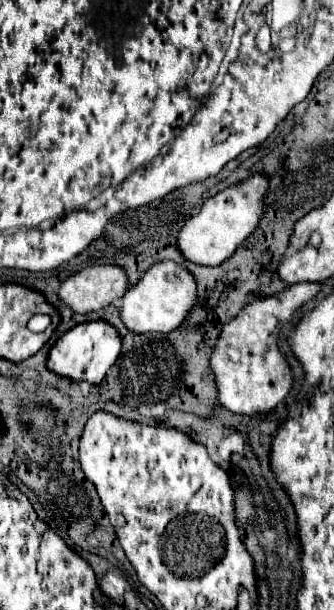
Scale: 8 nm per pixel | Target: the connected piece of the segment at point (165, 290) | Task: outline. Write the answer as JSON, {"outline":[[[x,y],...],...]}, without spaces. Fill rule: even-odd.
{"outline":[[[159,261],[151,265],[151,269],[141,277],[141,281],[125,293],[123,307],[121,307],[121,319],[125,325],[137,333],[171,333],[185,325],[189,311],[197,305],[199,289],[197,279],[193,279],[193,273],[185,267],[177,265],[175,261]]]}

